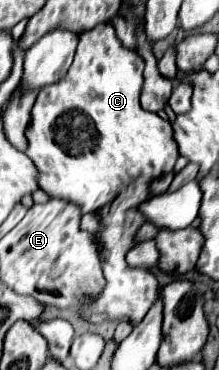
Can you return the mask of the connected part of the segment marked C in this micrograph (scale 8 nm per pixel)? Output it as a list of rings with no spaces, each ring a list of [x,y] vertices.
[[[109,22],[97,24],[95,28],[91,28],[91,30],[87,30],[87,32],[83,32],[83,34],[79,36],[79,46],[76,48],[73,64],[69,66],[67,74],[65,74],[59,82],[41,88],[41,92],[39,92],[39,96],[37,96],[37,102],[35,102],[35,106],[33,106],[33,112],[31,112],[31,122],[29,122],[27,130],[25,130],[25,138],[27,138],[27,150],[25,150],[25,154],[31,158],[31,162],[33,162],[35,168],[39,170],[39,174],[37,174],[37,186],[39,186],[43,192],[47,192],[49,196],[63,196],[63,198],[75,202],[75,204],[81,208],[81,214],[89,214],[89,212],[99,214],[101,230],[95,232],[93,236],[95,236],[95,240],[101,244],[101,268],[103,268],[105,286],[103,286],[103,290],[93,298],[91,306],[83,306],[83,308],[79,310],[79,316],[81,316],[83,320],[91,322],[91,324],[101,324],[101,322],[105,322],[105,320],[123,320],[123,318],[127,318],[131,324],[139,324],[141,318],[143,318],[143,314],[147,314],[147,310],[151,308],[151,302],[155,302],[155,294],[157,294],[157,290],[159,290],[159,282],[157,282],[155,274],[153,274],[149,268],[135,268],[135,270],[131,270],[131,268],[127,266],[127,262],[125,262],[125,256],[127,256],[127,252],[137,244],[137,242],[135,242],[137,230],[147,222],[147,218],[139,212],[139,206],[141,206],[145,200],[149,200],[149,196],[151,196],[151,194],[149,194],[149,184],[151,184],[155,178],[159,178],[161,174],[167,174],[167,172],[173,170],[175,160],[179,158],[179,152],[177,152],[177,142],[173,140],[173,128],[171,128],[171,124],[169,124],[167,120],[159,118],[155,112],[147,112],[147,110],[143,110],[143,108],[139,106],[139,88],[141,88],[141,86],[143,86],[143,58],[139,58],[137,52],[127,50],[127,48],[123,48],[123,46],[119,44],[119,40],[115,38],[115,30],[113,30],[113,26],[111,26]]]

